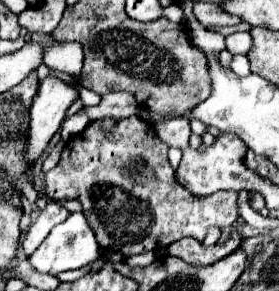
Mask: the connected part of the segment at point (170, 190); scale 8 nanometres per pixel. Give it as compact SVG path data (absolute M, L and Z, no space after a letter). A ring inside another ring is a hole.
M137 116L121 120L109 134L105 134L97 124L89 124L81 134L73 136L61 154L59 164L45 174L45 190L49 198L55 200L79 200L83 204L83 214L89 226L95 232L95 238L101 248L109 248L113 252L121 252L125 256L141 254L147 250L167 248L171 242L191 236L195 240L203 240L211 228L225 230L237 220L237 192L215 192L205 198L193 196L185 190L177 178L175 170L167 160L167 144L157 136L153 126ZM133 164L145 164L145 172L139 178L129 178L127 170Z

